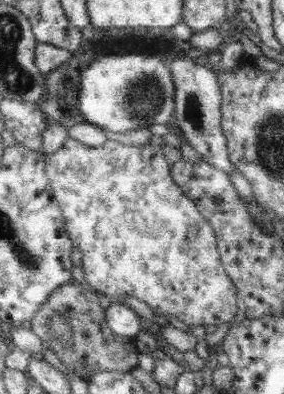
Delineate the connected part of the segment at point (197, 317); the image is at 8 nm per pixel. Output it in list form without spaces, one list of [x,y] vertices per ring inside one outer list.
[[[111,137],[108,138],[107,142],[102,147],[90,147],[89,145],[84,145],[81,141],[76,141],[75,139],[68,138],[67,142],[64,143],[64,145],[58,151],[56,151],[56,153],[53,153],[52,155],[48,155],[46,157],[45,162],[46,174],[48,175],[48,178],[52,183],[55,197],[60,202],[62,211],[65,214],[65,228],[68,230],[70,237],[73,238],[73,240],[76,242],[76,245],[81,252],[80,267],[84,273],[84,282],[87,282],[92,288],[97,289],[100,293],[103,293],[103,295],[117,297],[121,301],[123,301],[123,295],[130,295],[130,297],[135,297],[139,301],[144,301],[156,313],[162,313],[164,317],[174,316],[176,319],[180,320],[180,322],[183,322],[190,327],[203,327],[203,325],[212,325],[217,327],[218,325],[232,322],[234,317],[236,317],[236,313],[238,313],[238,299],[236,299],[236,296],[238,296],[239,293],[237,291],[237,286],[234,285],[233,278],[229,276],[229,274],[225,270],[224,262],[221,261],[221,252],[219,249],[220,243],[217,241],[217,234],[213,230],[213,226],[210,225],[208,218],[202,215],[202,212],[198,209],[195,201],[192,201],[189,197],[186,197],[185,192],[181,189],[180,186],[177,185],[176,182],[174,182],[172,165],[168,163],[168,159],[164,157],[161,146],[150,143],[148,145],[125,145],[123,142],[120,142],[114,139],[114,137]]]

